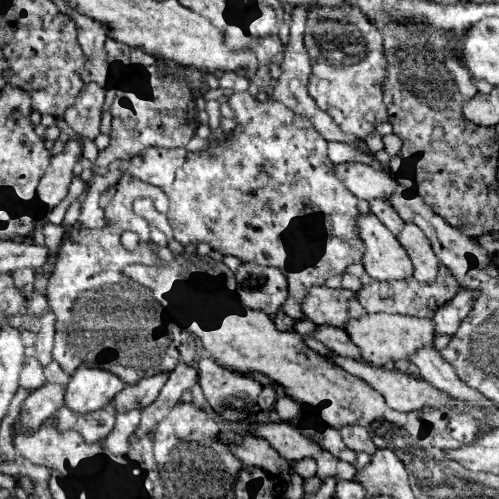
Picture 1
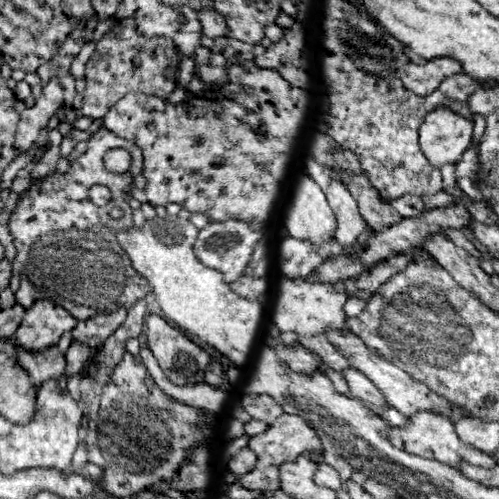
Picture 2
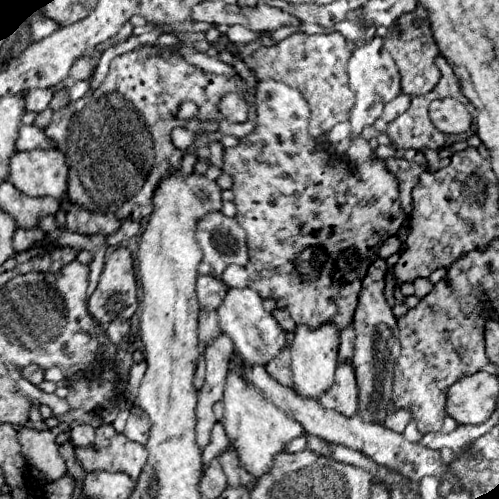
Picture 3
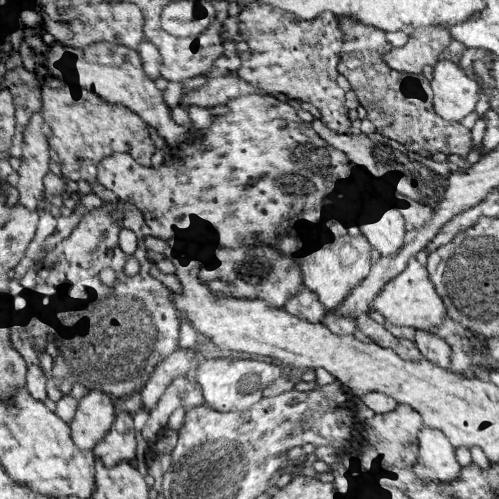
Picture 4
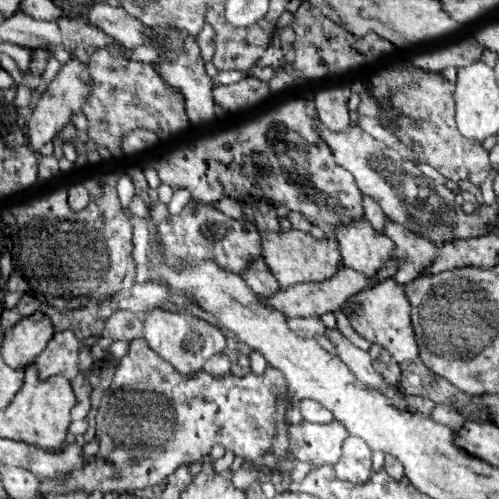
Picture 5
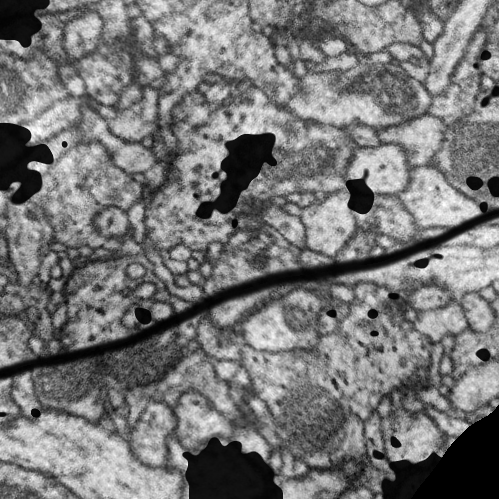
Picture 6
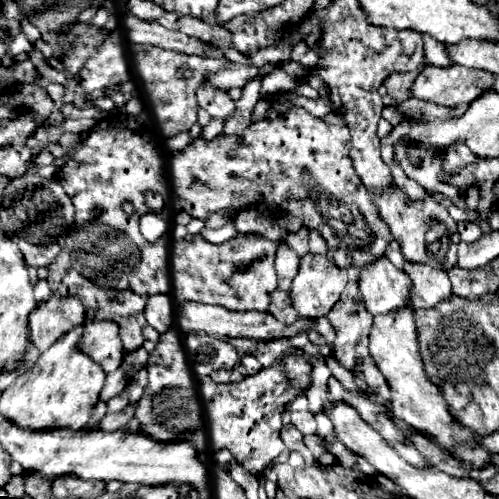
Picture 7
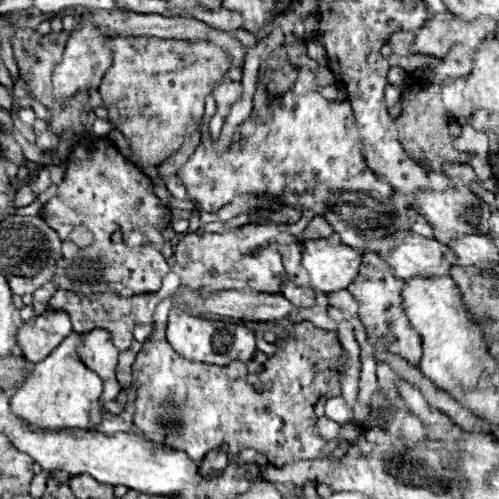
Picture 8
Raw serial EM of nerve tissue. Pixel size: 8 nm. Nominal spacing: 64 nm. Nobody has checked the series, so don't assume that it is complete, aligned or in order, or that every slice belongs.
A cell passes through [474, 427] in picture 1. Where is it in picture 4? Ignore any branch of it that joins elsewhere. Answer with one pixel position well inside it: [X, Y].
[437, 349]

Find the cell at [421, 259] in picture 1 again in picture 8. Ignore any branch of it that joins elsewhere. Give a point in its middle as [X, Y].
[475, 251]

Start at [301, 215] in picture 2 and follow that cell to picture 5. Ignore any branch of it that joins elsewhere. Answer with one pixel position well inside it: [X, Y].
[364, 251]

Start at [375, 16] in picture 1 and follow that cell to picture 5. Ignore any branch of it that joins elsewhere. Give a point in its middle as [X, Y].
[414, 108]

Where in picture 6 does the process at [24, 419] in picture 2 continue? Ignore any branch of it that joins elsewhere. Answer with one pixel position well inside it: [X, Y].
[100, 468]

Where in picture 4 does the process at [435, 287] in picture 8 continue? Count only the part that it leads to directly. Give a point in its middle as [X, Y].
[410, 298]

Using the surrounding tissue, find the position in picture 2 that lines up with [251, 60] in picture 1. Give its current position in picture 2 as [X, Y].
[243, 17]

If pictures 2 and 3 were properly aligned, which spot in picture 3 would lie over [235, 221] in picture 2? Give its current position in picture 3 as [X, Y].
[245, 236]

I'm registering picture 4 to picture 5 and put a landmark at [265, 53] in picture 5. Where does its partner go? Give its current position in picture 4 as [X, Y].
[223, 56]

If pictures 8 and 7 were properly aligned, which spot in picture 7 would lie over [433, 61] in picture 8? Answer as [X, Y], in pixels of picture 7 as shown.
[426, 104]

